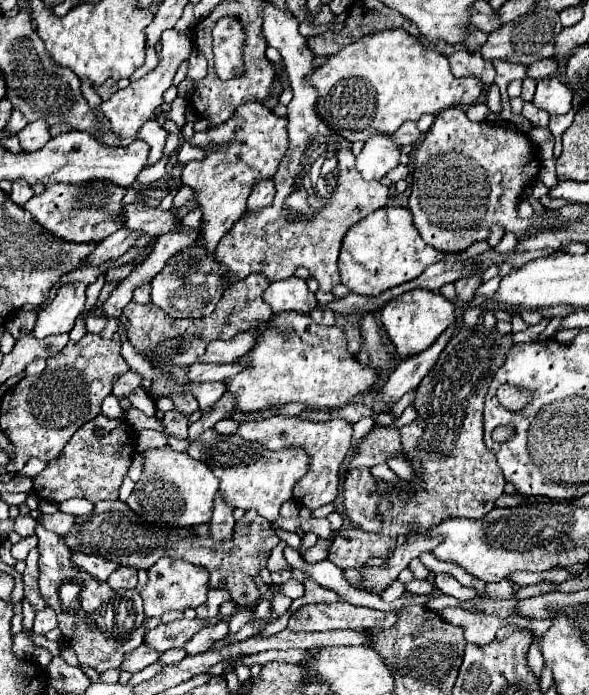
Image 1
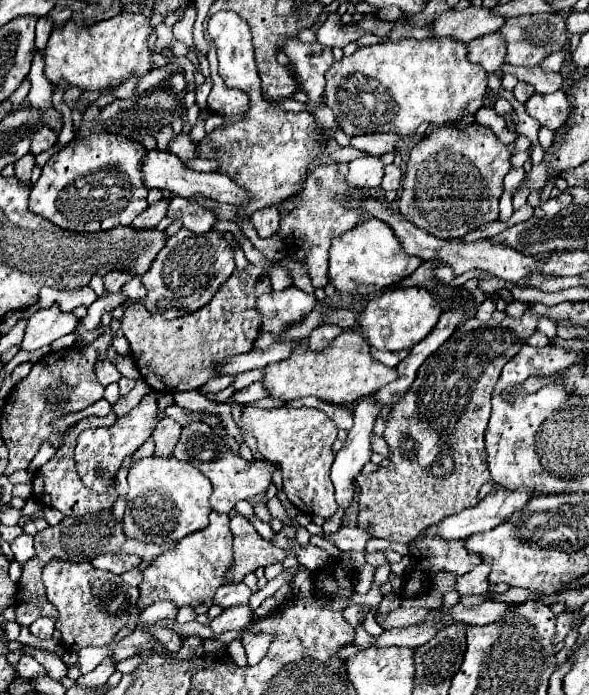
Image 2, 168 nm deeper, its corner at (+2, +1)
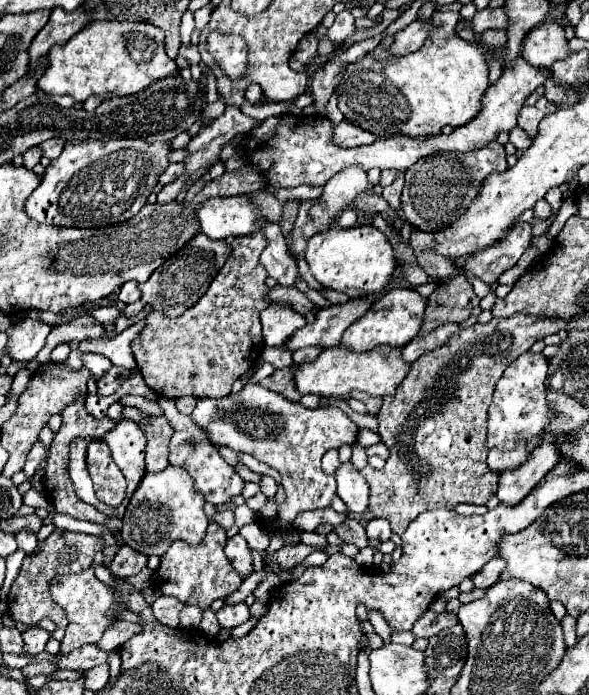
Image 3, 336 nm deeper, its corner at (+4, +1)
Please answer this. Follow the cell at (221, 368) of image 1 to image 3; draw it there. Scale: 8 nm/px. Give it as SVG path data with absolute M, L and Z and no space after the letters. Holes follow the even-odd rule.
M360 297L350 299L344 305L332 305L322 309L312 325L306 325L298 333L294 333L294 337L286 343L286 349L296 351L308 345L316 345L323 349L338 346L348 325L362 317L372 303L374 297Z

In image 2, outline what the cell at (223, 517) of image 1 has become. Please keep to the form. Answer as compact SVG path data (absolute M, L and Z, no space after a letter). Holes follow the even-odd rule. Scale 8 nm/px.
M212 511L208 519L210 519L208 527L180 539L176 549L162 553L150 567L142 571L144 579L138 585L140 609L146 609L156 601L174 601L176 607L190 605L200 613L208 611L218 585L224 583L224 573L228 565L232 565L232 533L230 533L228 515L220 515L220 513L216 515Z

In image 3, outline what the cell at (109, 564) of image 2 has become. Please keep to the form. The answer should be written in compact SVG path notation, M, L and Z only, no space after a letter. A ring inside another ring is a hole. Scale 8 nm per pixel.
M128 545L120 547L118 553L114 555L112 563L110 563L110 573L116 575L116 577L130 577L130 575L136 575L140 573L148 563L148 557L130 549Z

